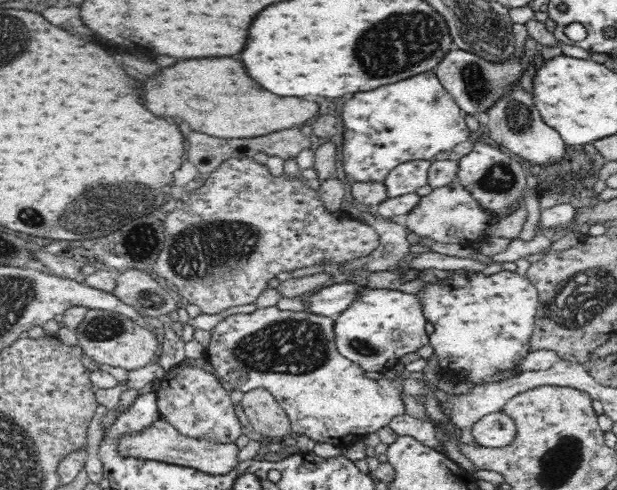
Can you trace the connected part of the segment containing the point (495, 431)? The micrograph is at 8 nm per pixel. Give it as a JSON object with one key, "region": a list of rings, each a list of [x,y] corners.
{"region":[[[504,411],[485,415],[471,427],[471,435],[481,447],[505,447],[515,434],[515,422]]]}

